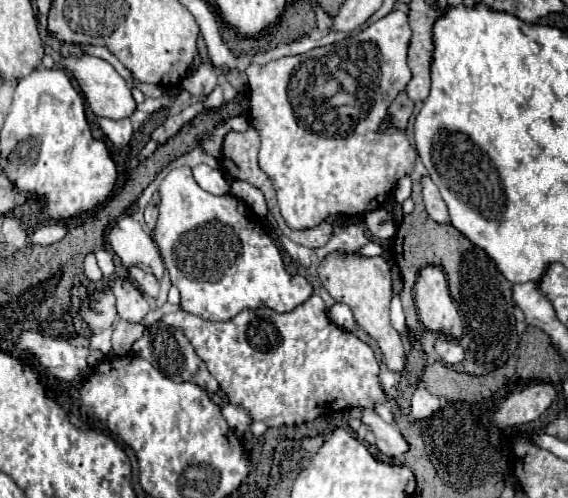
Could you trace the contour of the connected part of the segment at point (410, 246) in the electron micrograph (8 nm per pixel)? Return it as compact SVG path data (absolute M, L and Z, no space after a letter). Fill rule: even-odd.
M421 181L413 183L411 199L415 201L415 211L405 215L395 243L395 259L401 269L403 277L403 295L411 295L415 285L415 277L423 265L439 265L447 273L447 281L457 301L463 321L465 321L465 335L461 337L461 345L465 347L465 361L457 371L469 375L487 375L497 367L503 367L509 359L511 349L517 345L519 335L515 329L513 317L513 299L509 281L497 271L495 263L487 257L487 253L475 247L463 233L459 233L453 225L435 223L423 205L421 197Z

